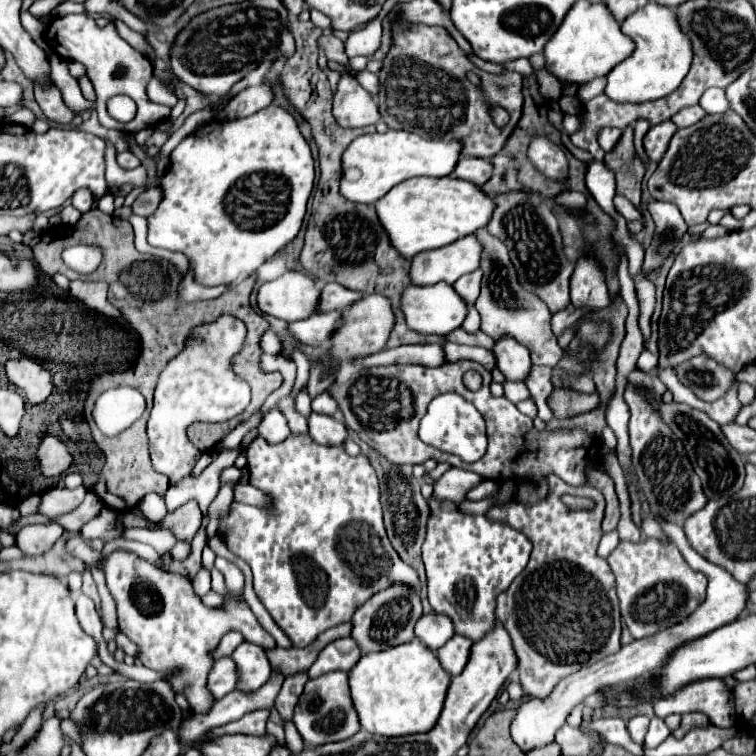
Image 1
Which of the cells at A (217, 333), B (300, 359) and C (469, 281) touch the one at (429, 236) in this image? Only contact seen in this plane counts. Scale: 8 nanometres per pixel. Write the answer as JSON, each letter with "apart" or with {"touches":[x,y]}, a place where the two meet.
{"A":"apart","B":"apart","C":"apart"}

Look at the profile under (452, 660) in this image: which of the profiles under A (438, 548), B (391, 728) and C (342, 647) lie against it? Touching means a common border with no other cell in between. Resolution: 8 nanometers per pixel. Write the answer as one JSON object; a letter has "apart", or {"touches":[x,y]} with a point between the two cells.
{"A":{"touches":[465,636]},"B":{"touches":[442,664]},"C":"apart"}

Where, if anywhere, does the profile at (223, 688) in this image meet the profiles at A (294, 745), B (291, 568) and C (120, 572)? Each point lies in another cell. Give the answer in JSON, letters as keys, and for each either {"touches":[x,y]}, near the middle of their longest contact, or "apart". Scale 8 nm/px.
{"A":"apart","B":"apart","C":{"touches":[206,682]}}

